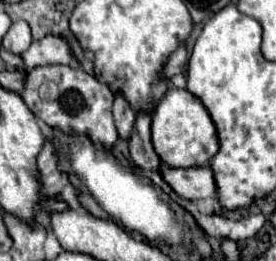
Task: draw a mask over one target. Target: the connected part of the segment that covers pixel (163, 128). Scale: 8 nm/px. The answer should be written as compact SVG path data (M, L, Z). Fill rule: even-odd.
M169 86L165 96L159 100L153 112L151 122L151 136L153 148L159 154L161 162L171 168L191 168L191 166L205 166L207 160L219 150L215 124L201 104L189 90L179 90Z

